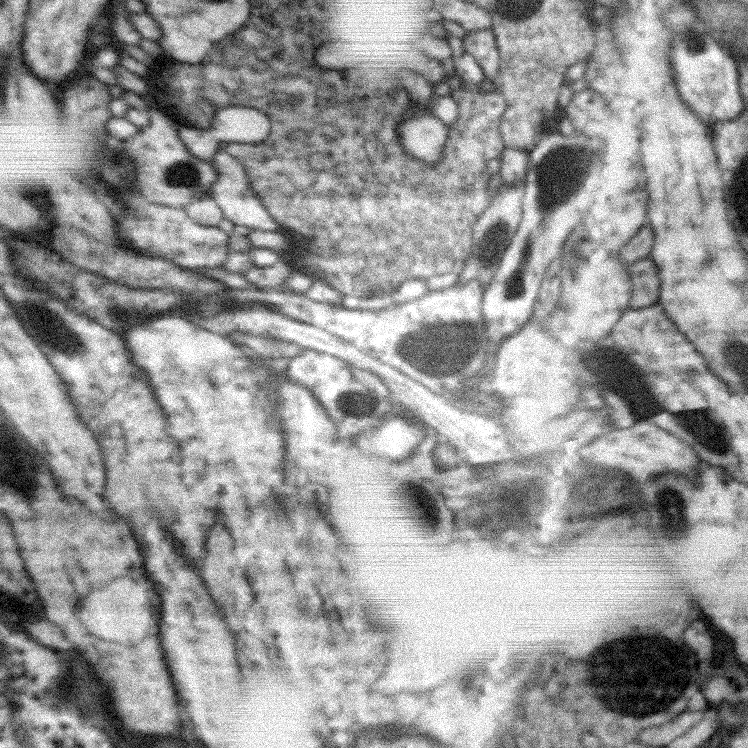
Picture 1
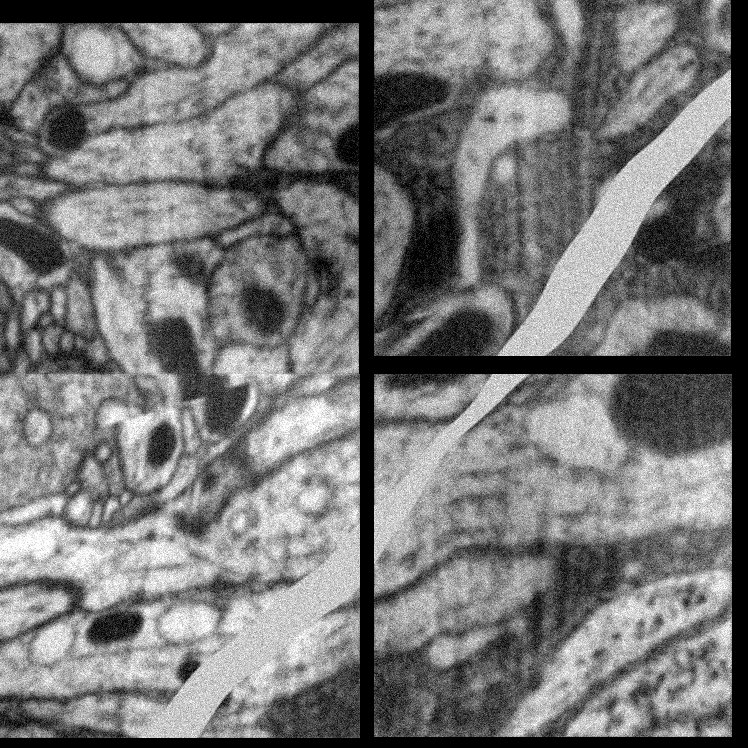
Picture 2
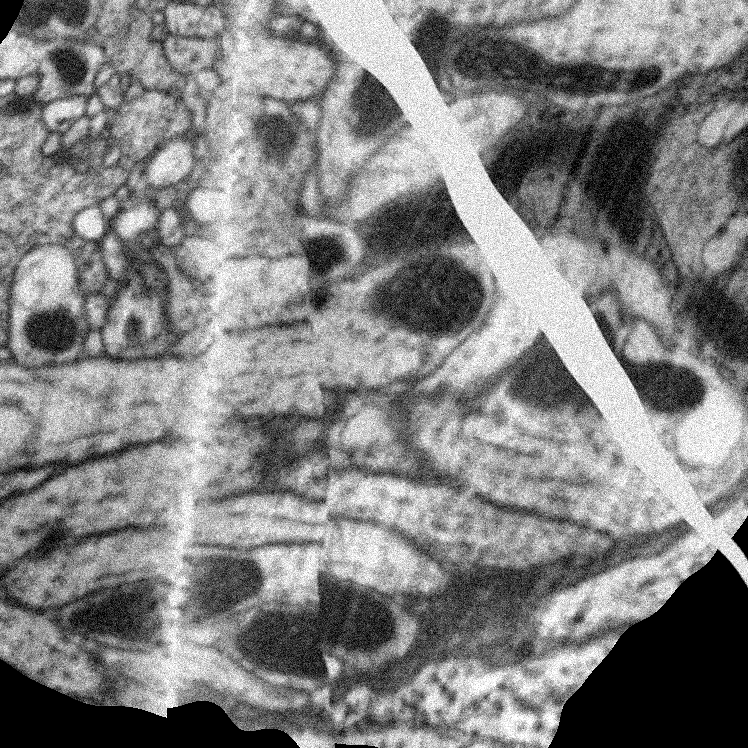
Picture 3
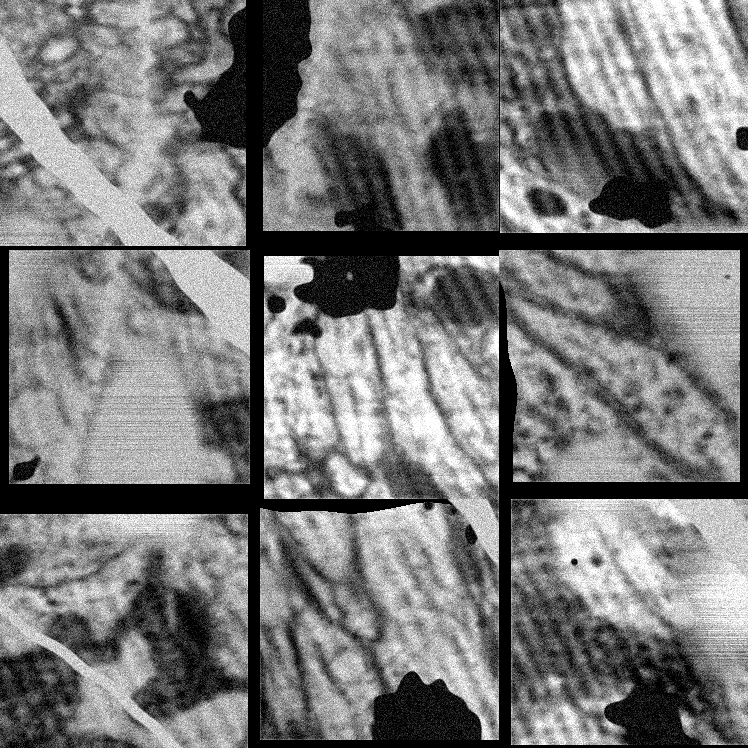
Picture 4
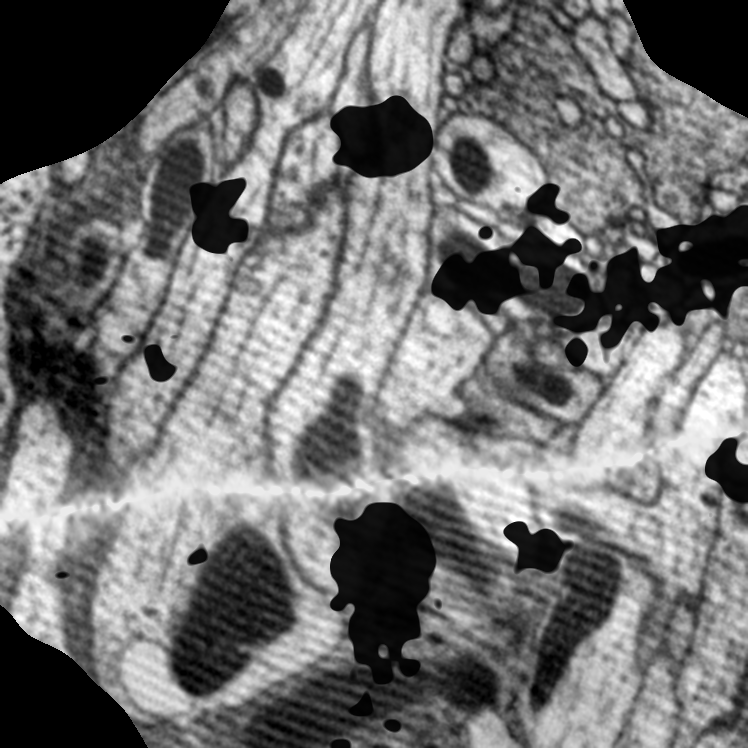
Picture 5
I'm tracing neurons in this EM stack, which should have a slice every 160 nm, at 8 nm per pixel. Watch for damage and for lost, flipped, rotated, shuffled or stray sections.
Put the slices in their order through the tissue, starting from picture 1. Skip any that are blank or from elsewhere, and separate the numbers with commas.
1, 3, 5, 2, 4

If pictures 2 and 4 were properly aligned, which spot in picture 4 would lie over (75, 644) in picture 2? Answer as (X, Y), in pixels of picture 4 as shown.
(352, 686)

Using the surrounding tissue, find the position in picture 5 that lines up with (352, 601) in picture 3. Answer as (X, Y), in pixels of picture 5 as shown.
(76, 328)

